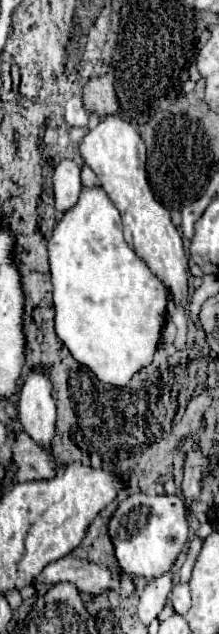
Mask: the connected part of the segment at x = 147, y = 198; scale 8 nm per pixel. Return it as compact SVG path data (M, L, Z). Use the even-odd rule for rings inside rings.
M104 117L88 135L82 139L80 153L86 165L100 179L102 189L110 201L118 207L124 221L126 243L134 253L148 265L148 269L164 283L172 293L174 303L184 309L190 297L188 291L188 255L184 249L182 235L170 221L170 213L154 199L154 193L146 179L146 147L138 131L122 121L120 117Z

